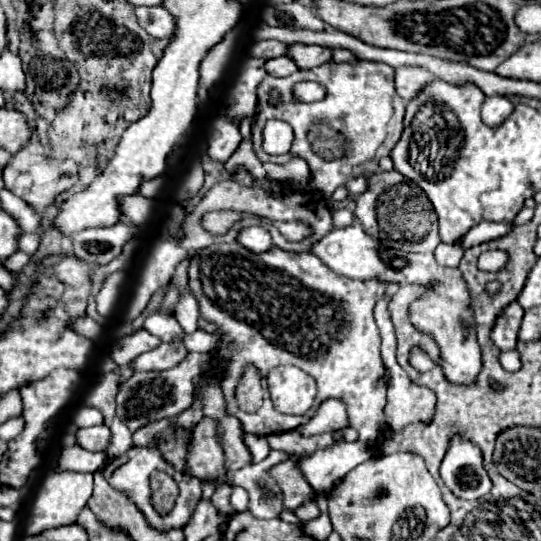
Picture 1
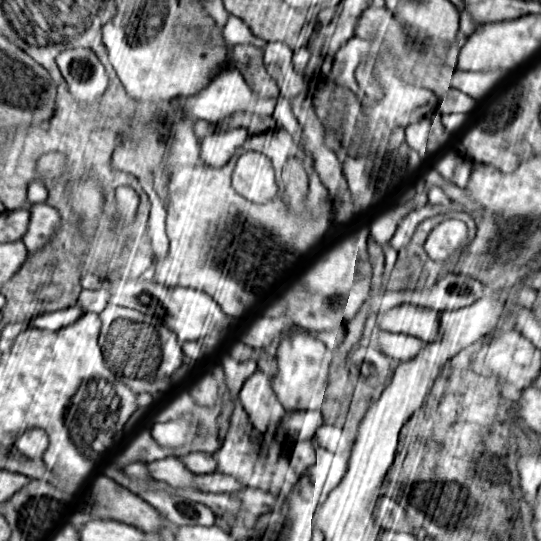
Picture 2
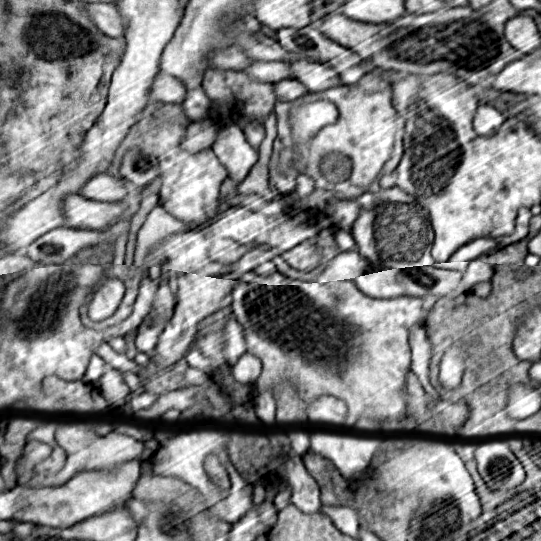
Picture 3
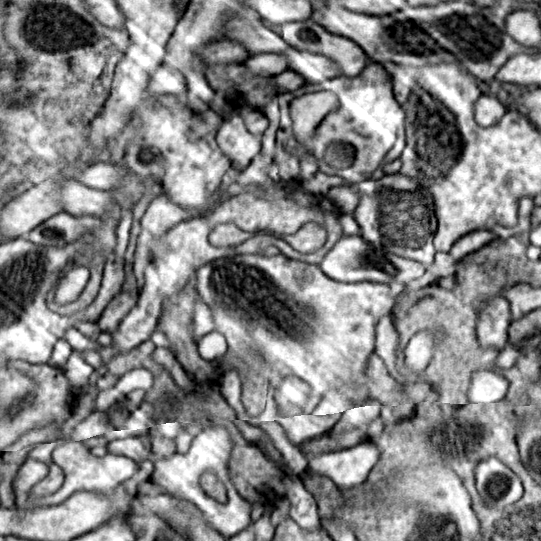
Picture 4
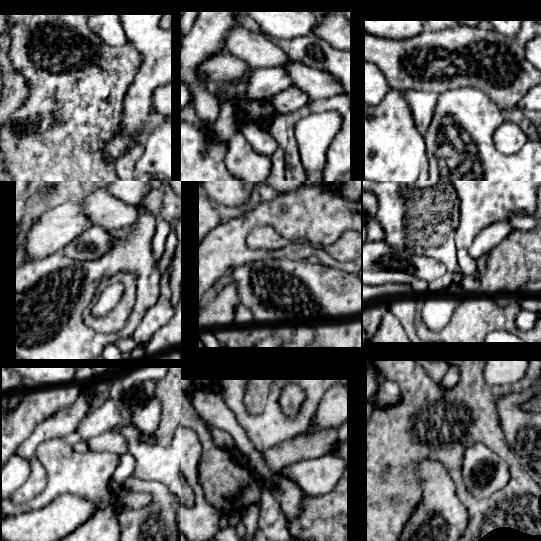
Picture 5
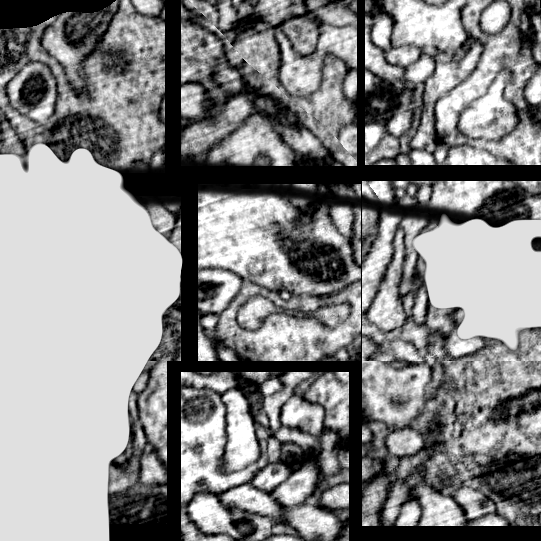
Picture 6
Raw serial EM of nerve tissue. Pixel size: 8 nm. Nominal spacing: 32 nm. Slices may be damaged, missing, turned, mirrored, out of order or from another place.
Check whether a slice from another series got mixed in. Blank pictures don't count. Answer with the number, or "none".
none

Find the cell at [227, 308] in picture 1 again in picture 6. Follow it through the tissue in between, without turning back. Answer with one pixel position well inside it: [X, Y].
[231, 217]

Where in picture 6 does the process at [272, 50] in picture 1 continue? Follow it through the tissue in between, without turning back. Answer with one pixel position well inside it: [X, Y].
[295, 489]

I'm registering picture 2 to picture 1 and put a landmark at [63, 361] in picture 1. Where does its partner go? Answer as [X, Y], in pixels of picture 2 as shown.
[505, 180]

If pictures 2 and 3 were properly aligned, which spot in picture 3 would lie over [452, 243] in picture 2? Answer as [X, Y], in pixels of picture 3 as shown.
[99, 296]

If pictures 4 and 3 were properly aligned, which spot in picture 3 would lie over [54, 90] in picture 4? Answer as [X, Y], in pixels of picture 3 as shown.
[51, 100]

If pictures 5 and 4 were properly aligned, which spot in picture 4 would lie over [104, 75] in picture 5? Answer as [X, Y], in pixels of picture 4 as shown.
[97, 53]

